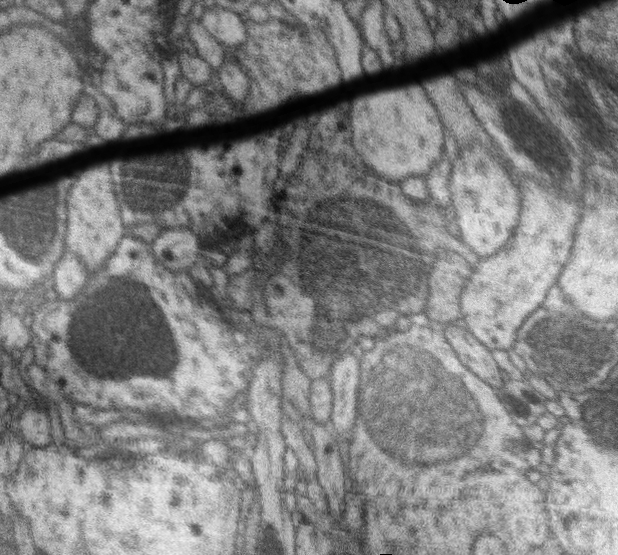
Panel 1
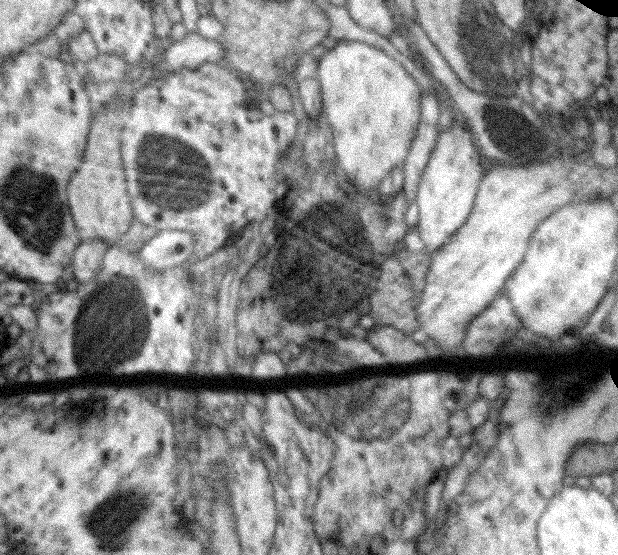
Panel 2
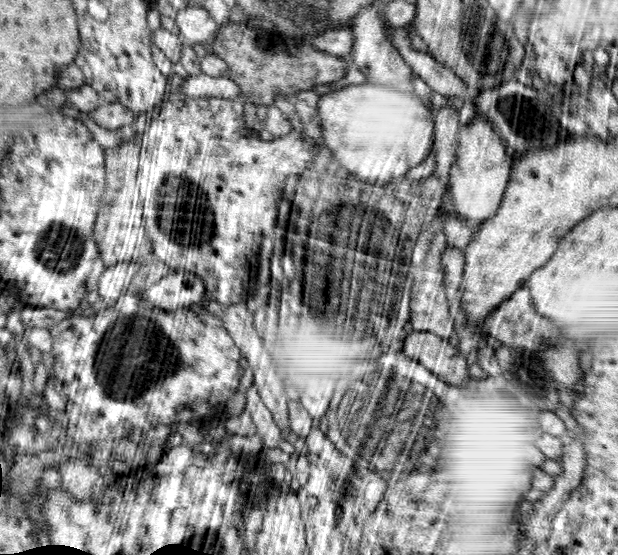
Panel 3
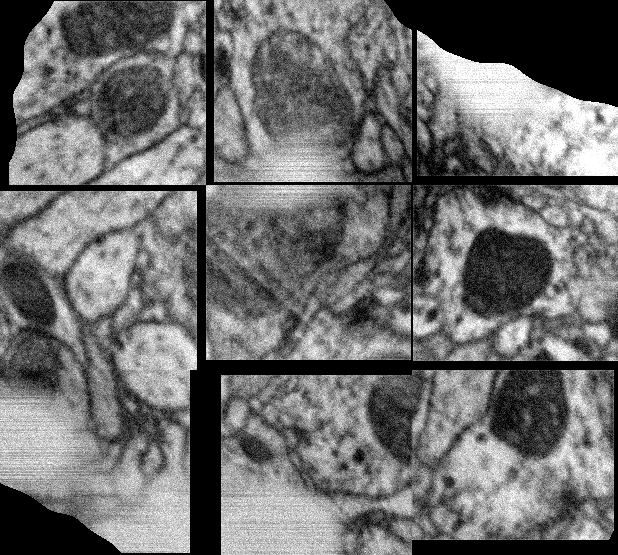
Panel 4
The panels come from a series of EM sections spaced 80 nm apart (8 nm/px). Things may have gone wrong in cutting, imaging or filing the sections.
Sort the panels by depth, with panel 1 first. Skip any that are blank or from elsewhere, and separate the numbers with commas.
1, 4, 2, 3

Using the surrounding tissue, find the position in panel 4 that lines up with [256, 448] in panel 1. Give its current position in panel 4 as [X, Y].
[453, 139]

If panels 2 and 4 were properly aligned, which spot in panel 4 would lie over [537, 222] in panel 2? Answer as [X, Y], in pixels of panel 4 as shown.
[34, 213]

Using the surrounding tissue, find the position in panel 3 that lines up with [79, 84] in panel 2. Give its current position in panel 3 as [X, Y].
[93, 137]

